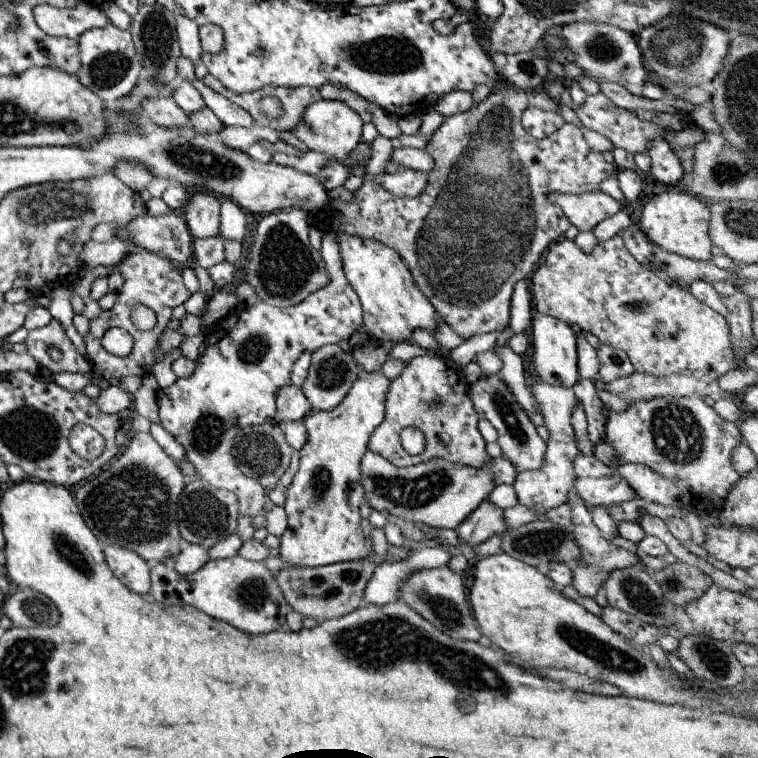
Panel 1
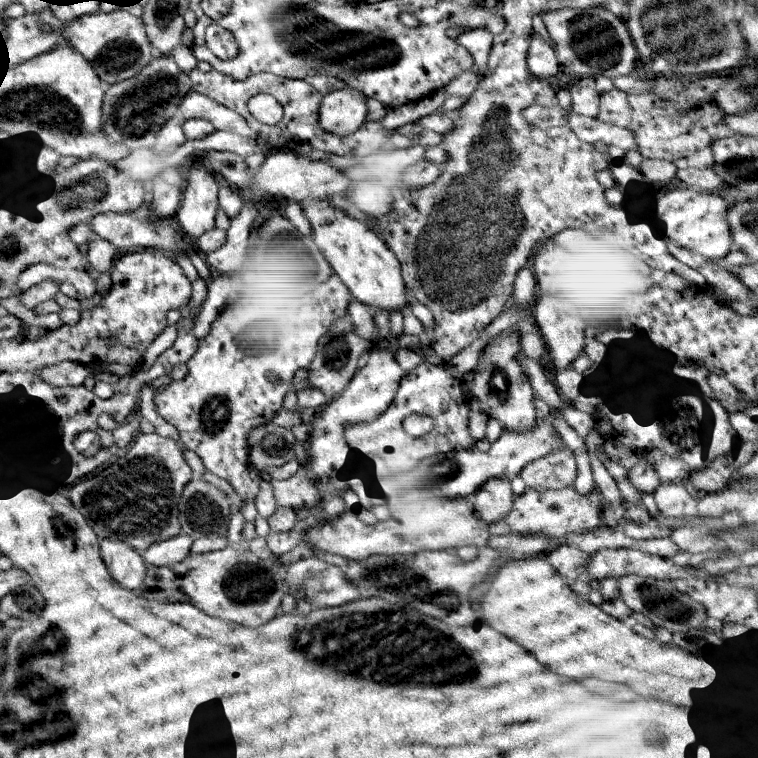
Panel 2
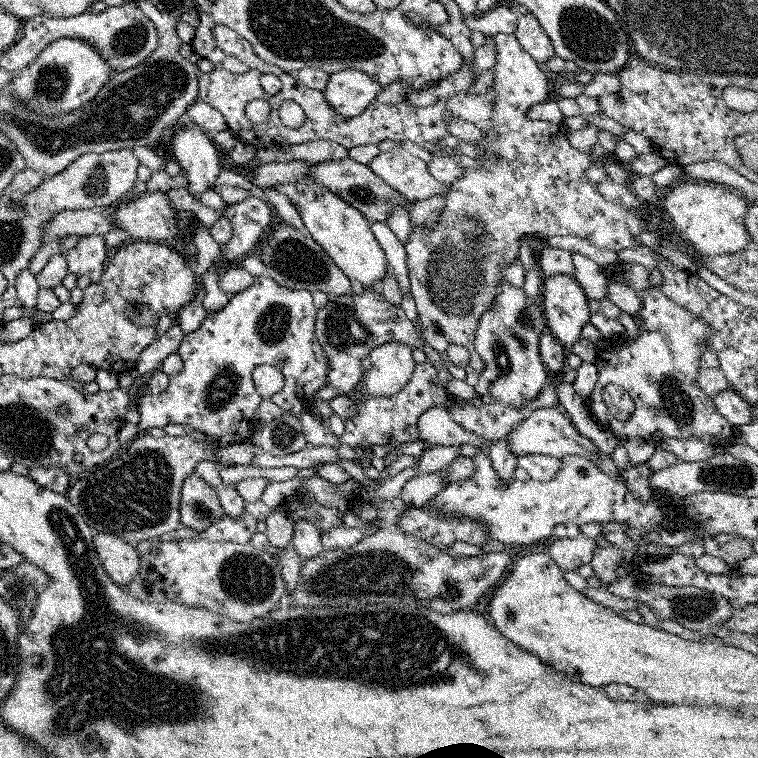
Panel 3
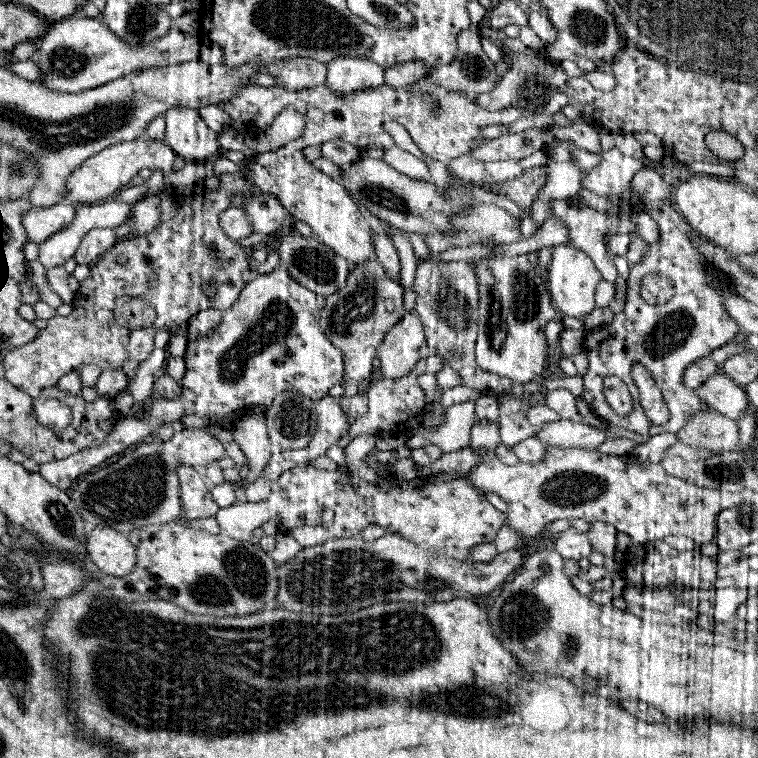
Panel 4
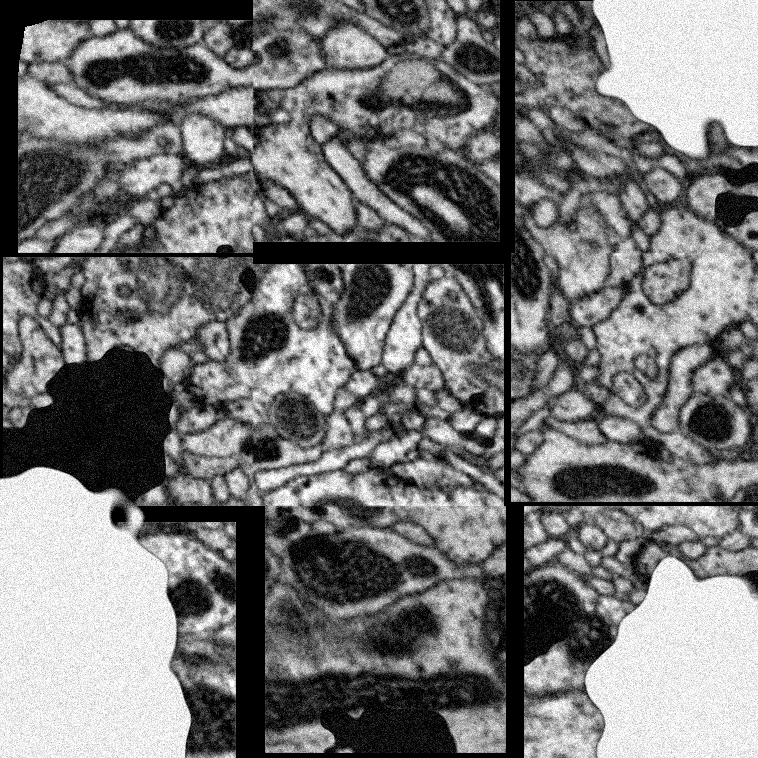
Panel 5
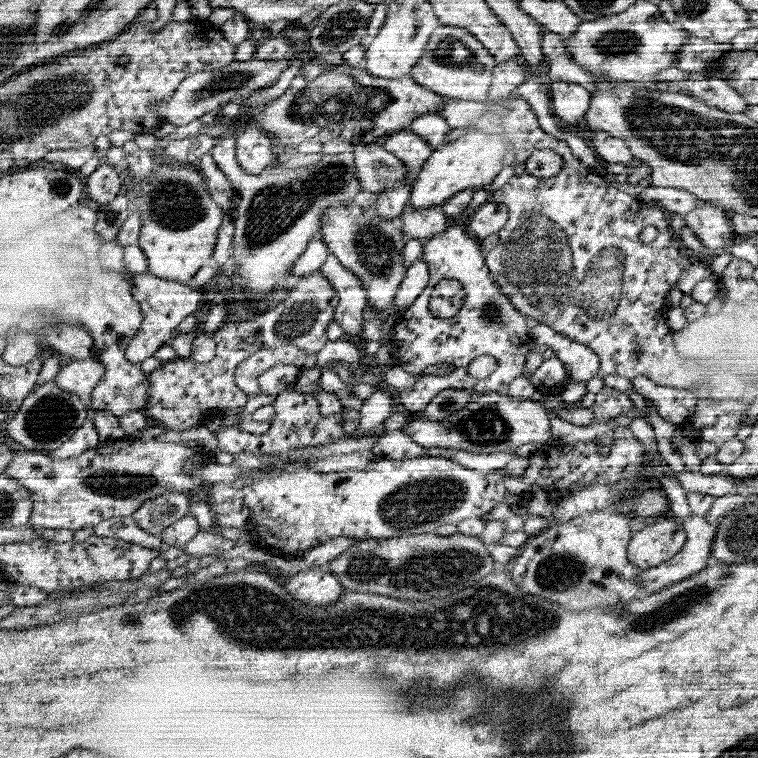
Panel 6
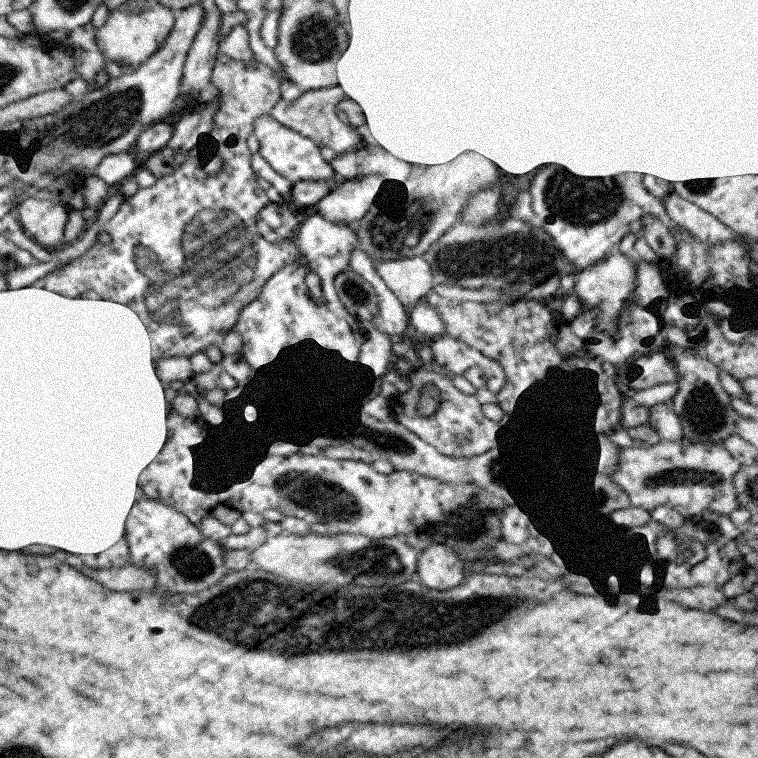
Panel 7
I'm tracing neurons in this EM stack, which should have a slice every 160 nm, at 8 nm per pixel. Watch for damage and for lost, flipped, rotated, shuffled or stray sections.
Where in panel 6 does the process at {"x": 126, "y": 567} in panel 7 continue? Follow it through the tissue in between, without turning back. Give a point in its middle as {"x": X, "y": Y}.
{"x": 700, "y": 536}

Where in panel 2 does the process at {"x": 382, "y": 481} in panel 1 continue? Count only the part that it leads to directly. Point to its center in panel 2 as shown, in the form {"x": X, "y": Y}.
{"x": 453, "y": 475}

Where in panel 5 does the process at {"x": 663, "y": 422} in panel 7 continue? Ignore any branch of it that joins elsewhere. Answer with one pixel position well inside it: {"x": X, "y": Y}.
{"x": 677, "y": 444}

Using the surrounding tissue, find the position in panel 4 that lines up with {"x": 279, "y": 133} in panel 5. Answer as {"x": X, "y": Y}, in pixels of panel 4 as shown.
{"x": 285, "y": 145}

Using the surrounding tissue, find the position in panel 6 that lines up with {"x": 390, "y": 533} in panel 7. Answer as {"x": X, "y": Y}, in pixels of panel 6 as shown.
{"x": 367, "y": 533}

